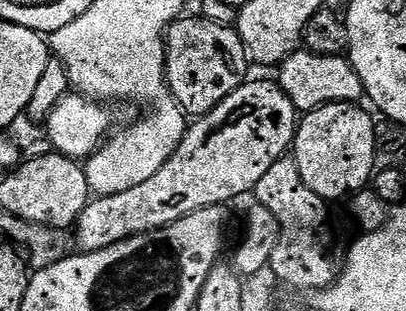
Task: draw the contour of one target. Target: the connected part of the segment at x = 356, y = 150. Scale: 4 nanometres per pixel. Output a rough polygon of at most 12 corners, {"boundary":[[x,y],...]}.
{"boundary":[[322,105],[295,130],[305,187],[328,203],[368,188],[376,118]]}

